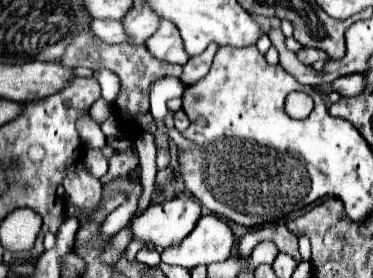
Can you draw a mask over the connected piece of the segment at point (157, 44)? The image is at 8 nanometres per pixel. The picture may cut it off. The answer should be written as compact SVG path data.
M161 21L159 29L145 41L145 45L155 59L161 59L167 63L179 63L179 65L185 65L189 61L183 49L181 35L177 27L169 21Z

